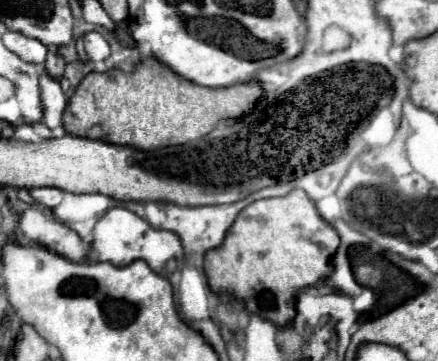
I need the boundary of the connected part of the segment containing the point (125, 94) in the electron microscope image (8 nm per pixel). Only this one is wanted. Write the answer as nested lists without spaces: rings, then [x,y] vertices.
[[[156,56],[142,58],[132,72],[124,70],[108,70],[108,72],[90,72],[84,76],[74,96],[70,98],[70,116],[64,116],[64,128],[76,136],[94,136],[94,130],[100,130],[100,140],[108,140],[112,144],[128,144],[138,150],[156,150],[162,146],[176,146],[190,140],[198,140],[214,130],[220,120],[240,118],[248,114],[264,88],[256,82],[244,82],[230,88],[204,88],[180,78],[174,70],[168,70]]]

